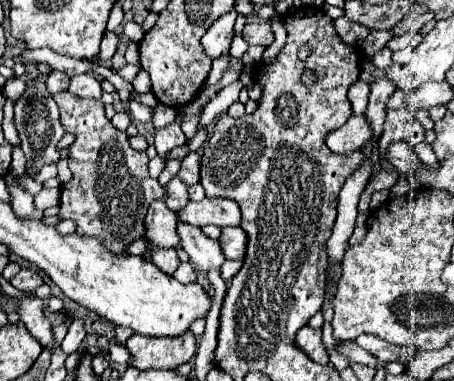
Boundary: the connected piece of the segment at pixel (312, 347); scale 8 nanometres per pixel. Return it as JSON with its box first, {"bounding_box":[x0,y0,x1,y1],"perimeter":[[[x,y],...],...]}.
{"bounding_box":[295,325,329,365],"perimeter":[[[309,325],[301,327],[297,331],[297,337],[295,337],[295,345],[309,357],[313,359],[315,363],[321,363],[325,365],[329,361],[329,355],[321,343],[321,329],[313,329]]]}

